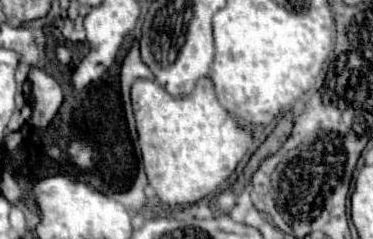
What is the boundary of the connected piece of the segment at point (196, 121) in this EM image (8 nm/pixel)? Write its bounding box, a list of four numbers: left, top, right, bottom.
[131,78,251,204]

